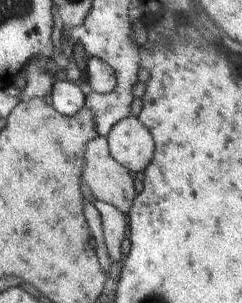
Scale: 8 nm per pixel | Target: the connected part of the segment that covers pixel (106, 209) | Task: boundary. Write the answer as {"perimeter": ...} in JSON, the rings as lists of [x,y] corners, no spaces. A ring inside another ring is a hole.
{"perimeter":[[[100,201],[92,202],[93,206],[99,211],[101,220],[103,221],[103,241],[105,248],[109,253],[111,263],[117,263],[123,260],[121,254],[121,243],[125,239],[125,227],[127,226],[127,218],[115,206]]]}

